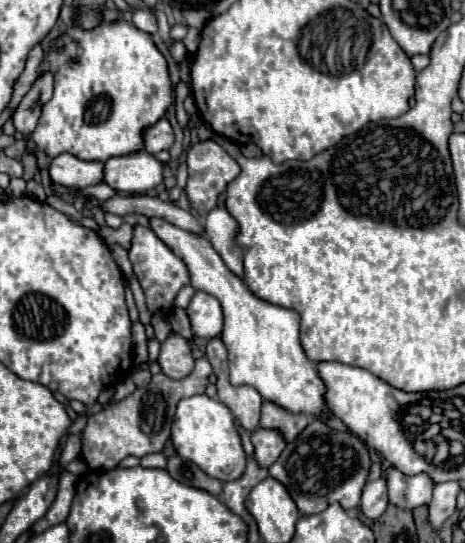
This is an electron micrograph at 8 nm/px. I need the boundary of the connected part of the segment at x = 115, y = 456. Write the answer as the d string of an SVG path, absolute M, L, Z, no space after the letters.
M199 358L189 376L181 380L171 380L165 374L153 374L151 382L143 388L137 388L133 394L123 398L121 402L97 412L89 418L87 426L81 432L81 458L93 470L111 470L125 456L145 456L151 452L161 452L165 442L171 436L171 422L175 416L175 408L181 398L203 394L207 388L207 378L211 374L211 364L207 358Z

